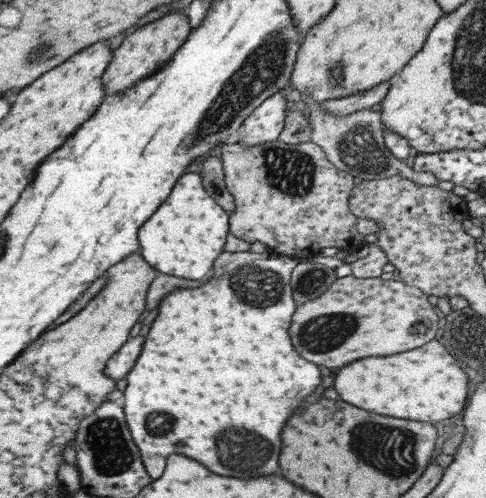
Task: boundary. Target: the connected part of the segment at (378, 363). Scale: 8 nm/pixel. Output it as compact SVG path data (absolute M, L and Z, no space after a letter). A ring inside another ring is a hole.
M436 339L432 342L386 358L362 358L344 366L336 376L336 392L352 406L382 416L418 420L436 424L448 420L464 410L468 394L468 376Z

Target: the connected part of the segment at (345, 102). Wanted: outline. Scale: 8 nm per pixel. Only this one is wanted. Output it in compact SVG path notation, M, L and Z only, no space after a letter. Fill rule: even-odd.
M389 80L384 81L368 90L344 98L324 100L322 104L329 113L335 115L347 115L357 110L370 109L375 104L381 104L390 85Z

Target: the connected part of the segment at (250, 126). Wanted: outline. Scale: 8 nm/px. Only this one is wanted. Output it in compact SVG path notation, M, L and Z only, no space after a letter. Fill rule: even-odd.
M276 93L266 98L237 130L236 143L251 147L276 140L286 122L286 102L284 93Z

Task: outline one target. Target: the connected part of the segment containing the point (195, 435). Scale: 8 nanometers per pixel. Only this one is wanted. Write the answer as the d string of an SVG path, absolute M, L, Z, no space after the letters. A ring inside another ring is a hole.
M267 250L263 253L251 251L246 252L222 252L212 268L212 278L204 279L198 288L178 288L174 294L168 294L158 308L158 316L150 326L150 332L146 334L142 354L138 356L132 372L126 377L126 390L124 398L120 401L125 414L125 421L130 429L133 441L139 448L142 462L146 472L150 474L152 480L160 478L166 466L166 458L170 454L186 454L188 458L198 460L204 464L208 470L220 476L234 476L234 478L258 478L266 474L274 474L278 470L278 454L282 450L280 442L280 430L286 424L286 418L294 414L306 396L310 396L316 386L322 382L320 380L320 368L302 360L299 353L294 352L288 336L288 328L292 324L291 318L298 304L293 299L291 288L291 277L294 267L301 263L302 259L294 256L283 255L274 251Z

